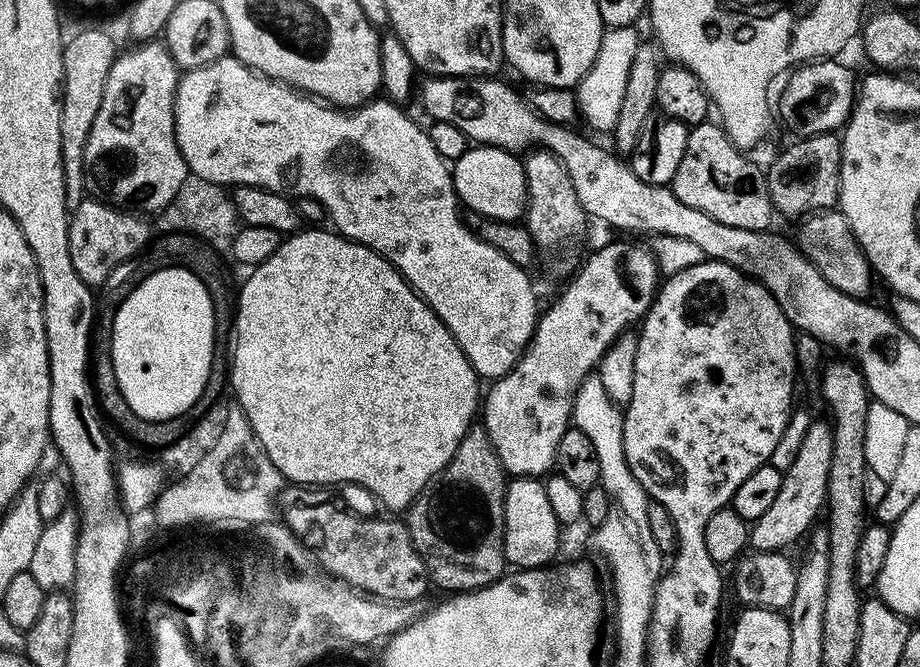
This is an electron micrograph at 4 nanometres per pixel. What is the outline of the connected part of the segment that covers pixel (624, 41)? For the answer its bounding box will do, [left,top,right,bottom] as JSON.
[575,27,642,133]

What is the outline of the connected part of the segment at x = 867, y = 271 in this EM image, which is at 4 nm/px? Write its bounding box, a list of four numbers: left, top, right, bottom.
[794,210,874,297]

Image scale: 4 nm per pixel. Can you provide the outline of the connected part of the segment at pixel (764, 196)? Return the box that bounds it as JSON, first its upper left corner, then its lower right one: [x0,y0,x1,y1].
[670,123,774,232]

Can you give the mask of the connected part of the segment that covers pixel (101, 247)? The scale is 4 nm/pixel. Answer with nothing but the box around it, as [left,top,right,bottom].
[68,199,150,290]

